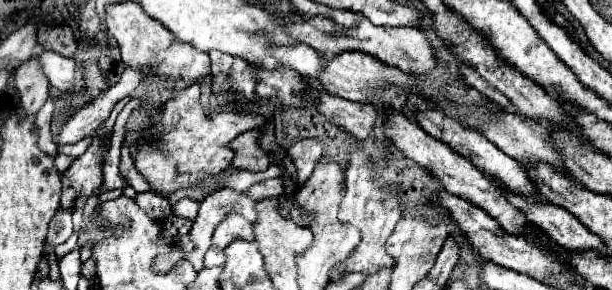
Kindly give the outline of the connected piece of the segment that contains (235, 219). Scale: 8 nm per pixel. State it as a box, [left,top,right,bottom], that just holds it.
[213,214,255,248]

